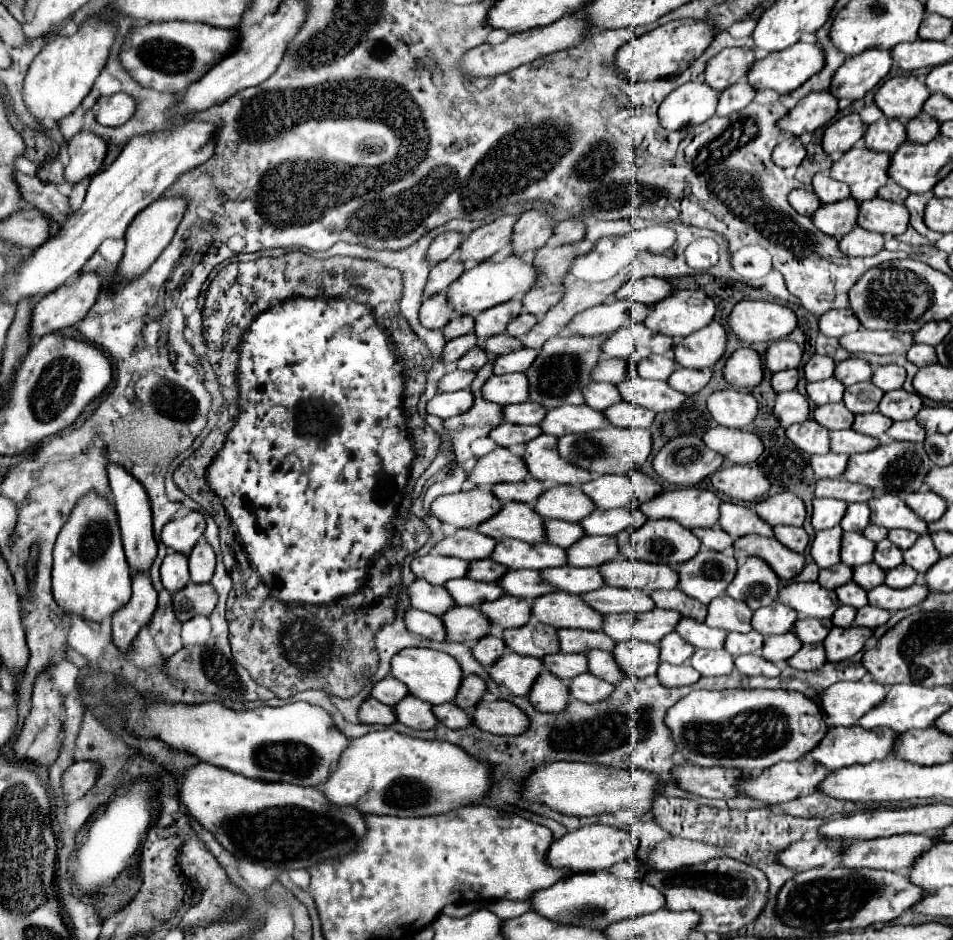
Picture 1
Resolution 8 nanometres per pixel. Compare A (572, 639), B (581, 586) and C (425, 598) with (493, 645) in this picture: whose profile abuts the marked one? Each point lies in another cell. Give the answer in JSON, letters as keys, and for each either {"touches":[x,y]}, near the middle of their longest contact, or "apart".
{"A":"apart","B":"apart","C":"apart"}

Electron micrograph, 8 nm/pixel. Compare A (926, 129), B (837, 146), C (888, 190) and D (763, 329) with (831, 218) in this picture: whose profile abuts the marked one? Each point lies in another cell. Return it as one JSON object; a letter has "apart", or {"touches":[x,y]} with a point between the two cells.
{"A":"apart","B":"apart","C":"apart","D":"apart"}

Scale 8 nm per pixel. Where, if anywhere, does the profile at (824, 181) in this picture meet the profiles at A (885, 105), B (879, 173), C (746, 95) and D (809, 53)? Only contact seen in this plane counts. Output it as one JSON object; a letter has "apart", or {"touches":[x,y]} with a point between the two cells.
{"A":"apart","B":{"touches":[841,181]},"C":"apart","D":"apart"}

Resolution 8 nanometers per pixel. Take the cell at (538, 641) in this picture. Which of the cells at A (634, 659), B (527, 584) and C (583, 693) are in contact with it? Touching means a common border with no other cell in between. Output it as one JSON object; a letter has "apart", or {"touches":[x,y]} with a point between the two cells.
{"A":"apart","B":"apart","C":"apart"}

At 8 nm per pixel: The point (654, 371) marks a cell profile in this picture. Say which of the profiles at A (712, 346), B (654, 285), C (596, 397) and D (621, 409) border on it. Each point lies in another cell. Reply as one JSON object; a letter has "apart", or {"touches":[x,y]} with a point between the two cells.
{"A":{"touches":[674,360]},"B":"apart","C":"apart","D":"apart"}

